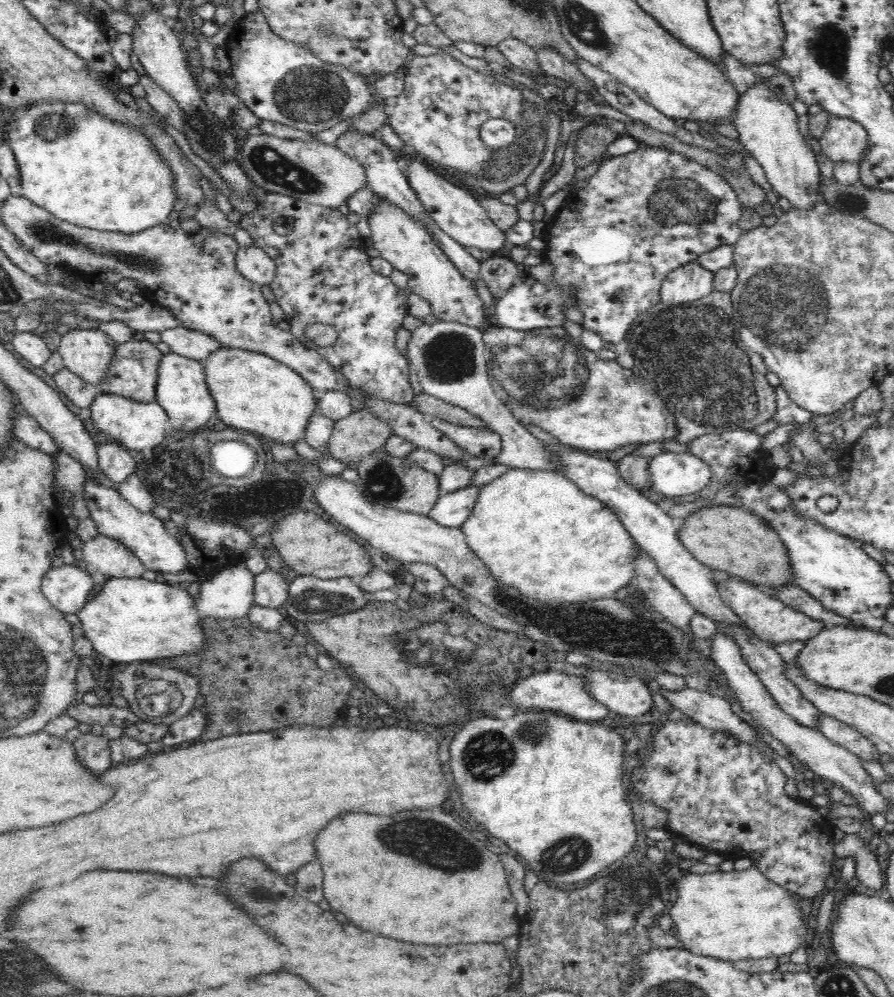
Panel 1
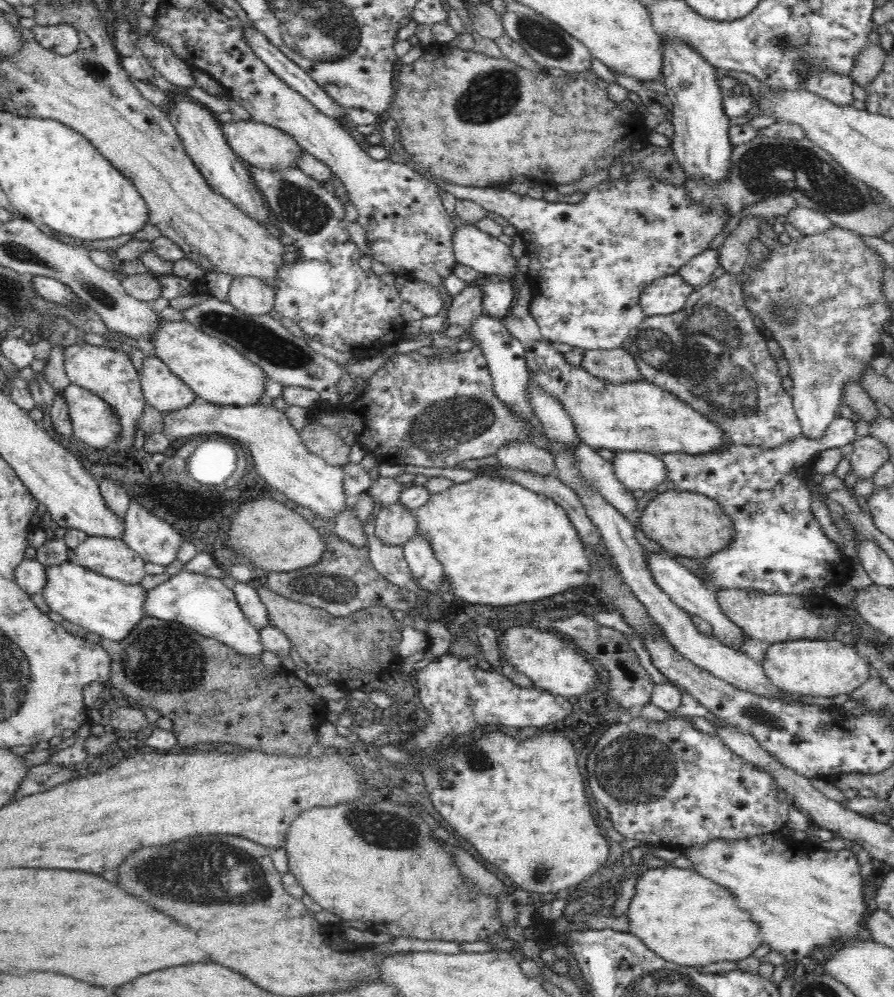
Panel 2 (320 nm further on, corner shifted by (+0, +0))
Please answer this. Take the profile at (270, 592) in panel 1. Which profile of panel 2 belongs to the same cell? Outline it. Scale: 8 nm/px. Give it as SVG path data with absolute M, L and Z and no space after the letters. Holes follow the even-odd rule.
M237 581L231 589L234 591L243 615L254 628L260 630L266 624L269 624L267 608L261 601L256 589L248 585L247 582L243 583L240 581Z

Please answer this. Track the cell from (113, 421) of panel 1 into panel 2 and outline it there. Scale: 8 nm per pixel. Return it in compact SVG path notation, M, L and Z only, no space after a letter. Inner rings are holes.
M70 384L63 390L75 437L97 449L118 440L120 421L108 403L92 392Z

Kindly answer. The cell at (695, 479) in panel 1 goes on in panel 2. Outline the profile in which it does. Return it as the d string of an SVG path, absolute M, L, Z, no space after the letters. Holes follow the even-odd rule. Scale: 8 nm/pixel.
M615 451L611 463L616 478L630 491L651 491L668 480L665 464L657 455Z

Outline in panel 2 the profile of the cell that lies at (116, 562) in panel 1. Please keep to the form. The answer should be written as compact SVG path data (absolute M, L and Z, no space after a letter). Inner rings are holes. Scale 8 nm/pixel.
M89 536L74 550L75 562L92 572L126 584L140 584L145 560L122 539Z

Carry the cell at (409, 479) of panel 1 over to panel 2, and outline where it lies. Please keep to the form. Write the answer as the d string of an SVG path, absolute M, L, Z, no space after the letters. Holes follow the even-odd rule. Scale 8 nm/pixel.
M400 502L382 507L376 513L375 535L384 544L403 546L417 534L414 511L400 505Z

